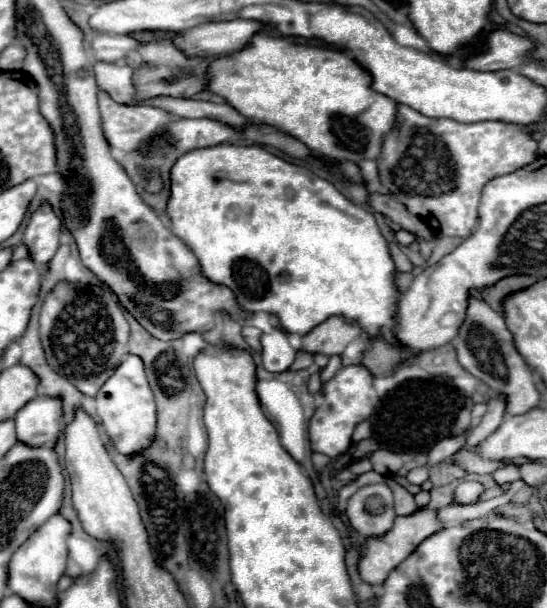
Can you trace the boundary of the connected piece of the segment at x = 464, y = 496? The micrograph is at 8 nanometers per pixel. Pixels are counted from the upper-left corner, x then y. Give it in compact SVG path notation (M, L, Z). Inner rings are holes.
M463 482L455 490L455 502L457 504L469 504L475 502L481 494L481 484L479 482Z

